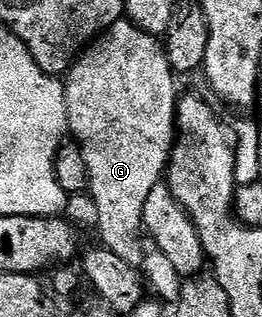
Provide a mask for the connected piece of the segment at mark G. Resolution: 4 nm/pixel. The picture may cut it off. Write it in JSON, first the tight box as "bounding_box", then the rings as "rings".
{"bounding_box":[64,18,179,269],"rings":[[[124,18],[82,53],[72,65],[64,85],[68,131],[82,150],[89,170],[87,192],[95,204],[100,243],[137,269],[142,269],[147,249],[142,234],[144,204],[153,187],[162,181],[177,138],[175,112],[179,90],[175,80],[176,73],[169,66],[166,49],[158,37],[149,35]]]}

